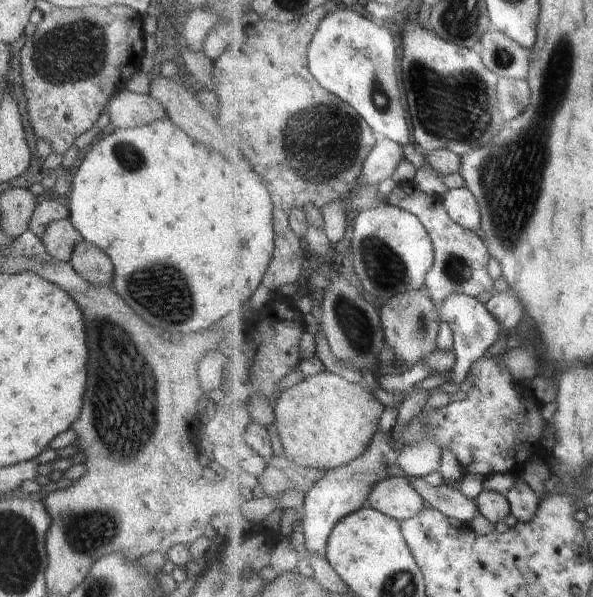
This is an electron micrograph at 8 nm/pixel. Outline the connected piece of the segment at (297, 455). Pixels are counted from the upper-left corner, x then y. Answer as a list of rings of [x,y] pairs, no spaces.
[[[326,370],[323,374],[310,375],[284,391],[272,411],[277,416],[276,427],[273,429],[280,434],[285,455],[304,468],[326,472],[348,466],[350,462],[366,454],[375,441],[376,434],[382,431],[381,422],[387,406],[380,402],[373,390],[364,387],[364,384],[350,382],[347,378]]]

